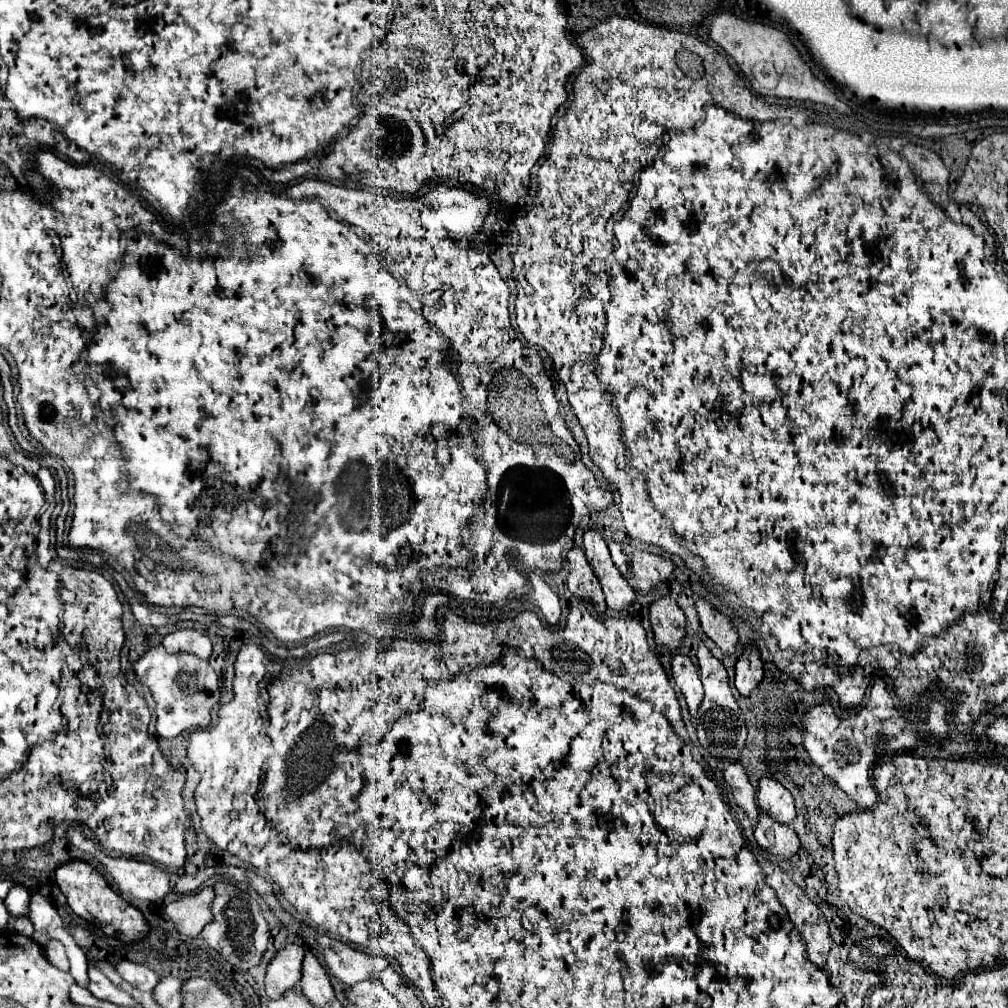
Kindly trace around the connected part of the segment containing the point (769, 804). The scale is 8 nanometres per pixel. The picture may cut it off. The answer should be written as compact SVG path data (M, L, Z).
M761 777L759 793L757 793L757 803L759 803L759 809L767 811L779 823L791 825L791 821L795 819L793 795L777 779Z

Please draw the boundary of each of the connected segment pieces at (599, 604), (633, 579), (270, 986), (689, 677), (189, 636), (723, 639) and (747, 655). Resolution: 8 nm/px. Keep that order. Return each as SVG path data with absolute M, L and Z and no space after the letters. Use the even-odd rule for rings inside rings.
M573 547L567 555L569 561L569 575L567 575L567 585L569 591L585 601L589 601L595 609L605 611L605 597L601 591L601 585L585 557L583 547Z
M607 541L607 543L613 563L621 571L621 575L627 577L629 585L637 593L647 593L653 585L665 581L677 569L677 565L671 559L661 557L657 553L641 551L637 547L621 545L615 541Z
M285 945L281 951L275 953L275 957L267 965L265 975L265 989L271 999L277 999L283 991L289 987L295 987L301 979L301 959L305 955L305 949L301 945Z
M673 653L671 671L673 671L673 679L675 679L677 687L685 695L689 713L695 715L697 713L697 707L699 707L699 703L703 699L703 687L701 687L699 671L695 669L693 661L687 655L679 655L679 653Z
M177 629L163 637L163 647L167 651L187 651L201 659L209 659L211 655L211 641L207 635L195 629Z
M701 597L695 599L695 607L697 607L697 613L699 613L701 627L703 627L705 635L711 637L723 653L727 653L727 655L733 653L735 645L739 641L739 635L735 631L733 621Z
M747 643L743 655L735 663L735 687L741 695L751 695L757 683L763 679L763 663L755 643Z

